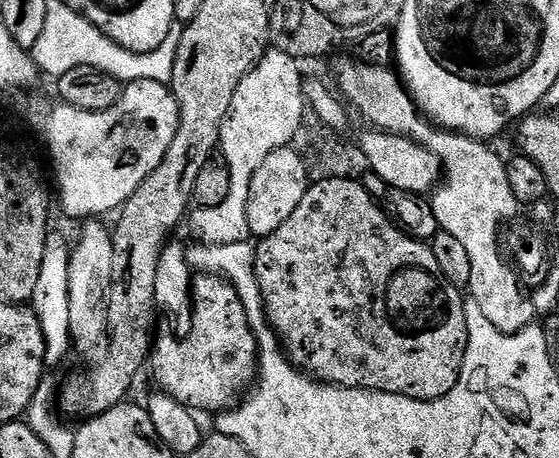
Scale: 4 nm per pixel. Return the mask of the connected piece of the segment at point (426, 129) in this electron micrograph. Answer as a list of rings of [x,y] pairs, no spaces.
[[[346,60],[338,68],[337,91],[348,104],[350,99],[349,107],[354,107],[364,119],[371,120],[375,129],[391,132],[393,136],[409,137],[436,154],[438,161],[441,161],[440,186],[432,193],[434,213],[439,229],[457,238],[472,262],[469,299],[480,306],[488,322],[492,322],[492,326],[501,332],[519,332],[535,323],[534,305],[527,293],[526,296],[522,293],[514,277],[515,269],[506,265],[498,249],[498,224],[512,219],[520,211],[518,199],[512,194],[512,186],[508,186],[504,160],[490,149],[489,143],[473,140],[471,136],[461,136],[459,132],[448,132],[427,120],[419,112],[414,97],[406,91],[397,71],[380,64],[354,60]]]

